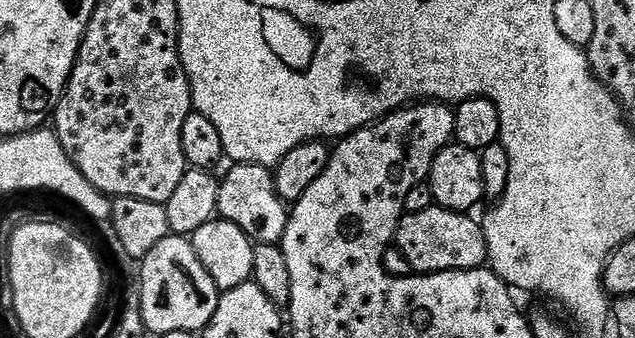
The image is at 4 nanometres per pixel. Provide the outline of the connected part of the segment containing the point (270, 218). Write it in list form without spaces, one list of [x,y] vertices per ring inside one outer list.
[[[232,163],[230,167],[227,173],[222,173],[219,182],[218,215],[233,222],[233,226],[241,226],[241,230],[245,230],[255,244],[279,244],[285,227],[284,217],[279,217],[279,211],[285,208],[285,204],[275,192],[272,169],[260,164]]]

